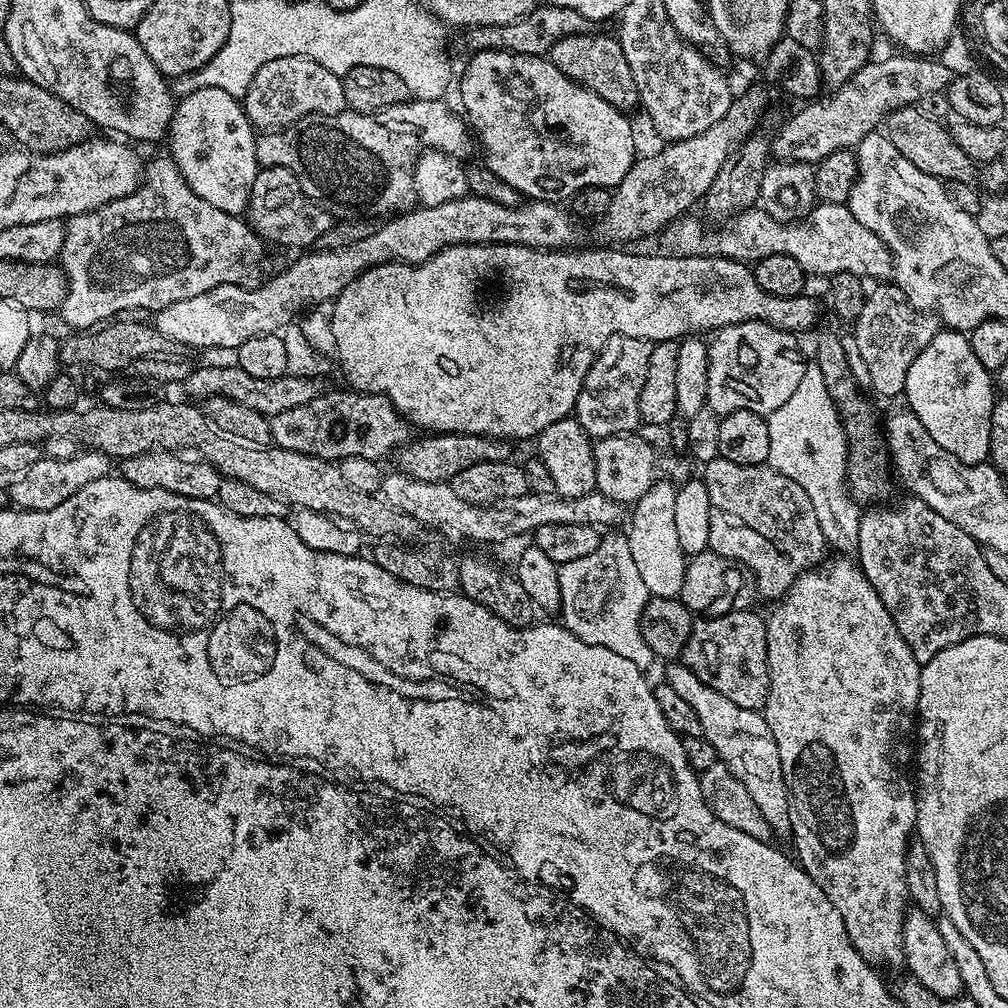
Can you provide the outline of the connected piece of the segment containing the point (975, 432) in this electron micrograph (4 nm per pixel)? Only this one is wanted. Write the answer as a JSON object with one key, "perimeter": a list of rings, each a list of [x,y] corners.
{"perimeter":[[[955,330],[937,331],[936,337],[914,358],[914,366],[910,366],[910,371],[906,374],[906,386],[904,387],[903,399],[908,399],[907,411],[913,412],[926,426],[926,434],[942,446],[942,450],[950,450],[954,458],[958,458],[967,464],[983,464],[989,459],[990,450],[990,430],[992,429],[992,384],[994,388],[993,373],[986,371],[982,362],[978,362],[978,357],[970,346],[968,336],[965,333]]]}

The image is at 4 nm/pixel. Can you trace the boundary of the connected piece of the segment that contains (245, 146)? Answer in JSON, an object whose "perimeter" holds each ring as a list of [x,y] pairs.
{"perimeter":[[[196,88],[193,93],[176,100],[166,145],[182,178],[186,178],[190,190],[194,190],[198,198],[210,202],[210,206],[218,206],[226,214],[243,217],[258,171],[256,138],[257,133],[237,97],[217,88]]]}

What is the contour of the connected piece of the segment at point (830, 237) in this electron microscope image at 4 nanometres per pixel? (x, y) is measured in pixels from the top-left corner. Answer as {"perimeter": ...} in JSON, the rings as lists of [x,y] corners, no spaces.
{"perimeter":[[[817,203],[807,220],[794,224],[778,222],[759,207],[749,208],[747,212],[736,213],[729,224],[732,224],[729,228],[707,228],[692,214],[675,219],[662,232],[663,251],[670,256],[721,256],[741,262],[784,254],[794,258],[805,274],[813,272],[825,278],[858,276],[868,282],[884,282],[893,275],[890,250],[874,230],[866,230],[854,218],[847,204]]]}

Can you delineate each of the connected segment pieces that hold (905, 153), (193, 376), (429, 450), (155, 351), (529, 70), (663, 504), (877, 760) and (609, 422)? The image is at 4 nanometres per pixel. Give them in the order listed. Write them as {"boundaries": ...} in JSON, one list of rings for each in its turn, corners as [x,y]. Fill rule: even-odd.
{"boundaries":[[[[919,106],[899,108],[888,113],[886,117],[886,135],[894,142],[894,150],[902,154],[902,158],[914,162],[918,170],[938,178],[941,182],[953,184],[976,184],[978,165],[954,142],[951,131],[944,124],[930,122],[926,114],[922,114]]],[[[235,363],[212,364],[209,368],[193,367],[188,375],[186,387],[192,396],[207,398],[221,396],[222,398],[234,398],[234,402],[242,402],[242,406],[250,406],[250,410],[258,410],[258,414],[266,417],[283,414],[286,410],[294,410],[294,406],[306,406],[320,393],[325,391],[325,381],[320,378],[306,378],[305,376],[286,375],[282,378],[254,378],[246,374],[246,370],[236,367]]],[[[442,432],[428,434],[423,438],[425,440],[417,439],[415,442],[405,444],[394,456],[395,467],[418,482],[446,484],[458,474],[462,474],[462,470],[467,470],[470,466],[478,466],[478,462],[509,462],[513,459],[513,441],[497,440],[495,436]]],[[[116,318],[91,330],[76,330],[72,336],[60,340],[61,365],[81,364],[84,368],[101,368],[104,374],[116,374],[119,368],[127,369],[141,356],[158,356],[165,351],[164,335],[151,323],[139,324],[132,318]]],[[[478,52],[471,59],[472,61],[464,68],[464,77],[460,80],[460,100],[464,103],[465,108],[463,111],[470,121],[471,131],[478,137],[479,147],[480,144],[484,147],[484,156],[488,159],[485,160],[488,169],[498,178],[502,178],[502,182],[514,186],[514,190],[518,190],[521,197],[528,200],[564,202],[576,192],[590,186],[609,190],[615,189],[626,178],[627,172],[638,159],[636,136],[632,133],[632,124],[628,121],[629,117],[620,109],[610,106],[610,102],[606,102],[606,98],[598,98],[598,94],[594,94],[589,88],[575,84],[566,74],[562,74],[562,70],[558,70],[558,66],[552,64],[551,59],[543,56],[523,56],[513,52]]],[[[664,478],[657,479],[646,494],[634,504],[630,512],[630,523],[626,535],[630,542],[630,555],[638,566],[638,574],[642,582],[646,582],[649,597],[679,597],[684,585],[684,569],[686,557],[682,546],[678,546],[678,533],[674,523],[674,498],[677,485],[667,484]]],[[[848,558],[829,559],[823,566],[817,567],[815,570],[803,572],[799,578],[790,586],[788,593],[775,605],[776,608],[772,613],[766,616],[766,646],[768,647],[768,669],[770,670],[770,690],[768,697],[762,709],[762,715],[765,722],[770,726],[770,734],[774,734],[774,742],[778,742],[778,758],[782,758],[782,774],[784,781],[788,787],[788,813],[790,814],[790,822],[792,830],[791,839],[796,839],[796,852],[798,863],[804,869],[806,874],[810,874],[810,878],[814,878],[814,882],[818,882],[818,886],[830,898],[830,902],[834,902],[834,910],[838,910],[838,914],[842,914],[842,922],[846,922],[846,934],[850,934],[850,942],[854,946],[854,950],[858,950],[858,954],[862,954],[862,958],[873,968],[877,970],[885,970],[884,968],[900,968],[904,963],[904,947],[902,946],[902,926],[904,925],[904,914],[909,907],[908,887],[906,886],[906,854],[908,846],[914,836],[916,826],[916,802],[917,793],[914,791],[914,780],[910,775],[910,765],[914,760],[913,745],[908,745],[907,732],[914,728],[914,717],[917,715],[920,706],[920,670],[922,665],[915,660],[914,654],[911,653],[909,646],[902,638],[902,634],[898,632],[898,628],[894,624],[894,619],[890,616],[889,610],[882,604],[882,599],[874,590],[874,586],[867,581],[863,574],[863,570],[857,563]]],[[[612,336],[598,354],[594,366],[590,368],[584,379],[584,385],[574,409],[574,418],[580,423],[584,433],[591,436],[593,441],[632,434],[637,431],[636,427],[641,427],[638,398],[642,394],[642,386],[646,386],[646,370],[650,370],[652,346],[653,341],[643,340],[640,336]]]]}

